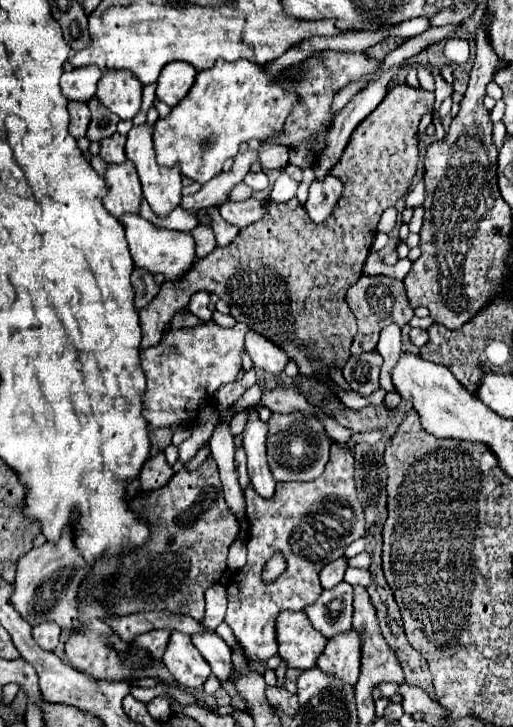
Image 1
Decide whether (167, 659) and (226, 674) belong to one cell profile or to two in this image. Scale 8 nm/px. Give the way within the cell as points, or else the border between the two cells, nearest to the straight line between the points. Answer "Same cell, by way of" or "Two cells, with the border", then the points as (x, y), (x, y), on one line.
Two cells, with the border (191, 637), (192, 644), (196, 646), (197, 651), (200, 652), (200, 654), (204, 657), (204, 660), (208, 662), (212, 674)

